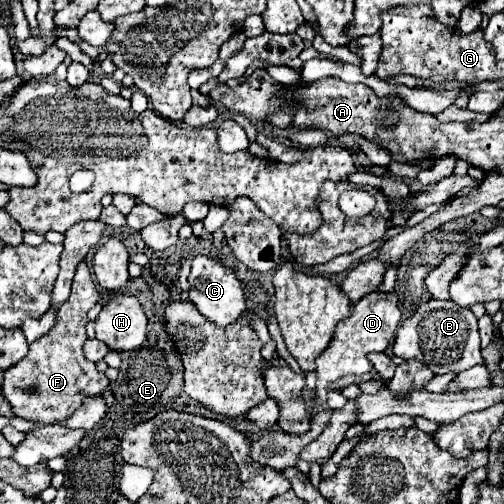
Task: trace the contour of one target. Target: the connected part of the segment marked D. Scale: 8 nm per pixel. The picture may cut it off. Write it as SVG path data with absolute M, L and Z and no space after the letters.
M370 292L352 306L352 316L336 326L334 340L330 342L328 350L316 360L316 374L318 374L316 402L326 402L326 394L332 392L330 384L342 378L344 374L368 374L372 370L372 362L368 360L368 354L378 350L384 352L384 348L388 348L396 328L399 327L401 316L396 292L388 292L388 294Z

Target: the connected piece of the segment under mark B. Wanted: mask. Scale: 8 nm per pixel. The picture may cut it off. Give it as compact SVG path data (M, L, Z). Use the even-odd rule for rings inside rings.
M428 300L396 332L394 356L424 362L432 374L460 374L482 364L476 316L452 300Z

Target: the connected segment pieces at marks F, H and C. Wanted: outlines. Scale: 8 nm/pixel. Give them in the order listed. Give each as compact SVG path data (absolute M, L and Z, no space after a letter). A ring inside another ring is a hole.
M80 262L72 284L72 294L66 304L58 308L52 332L36 340L36 344L30 344L30 352L28 356L24 356L24 360L4 370L2 392L16 416L26 420L38 420L42 424L66 420L76 412L76 408L80 408L84 398L102 394L104 388L110 384L106 374L98 372L96 364L84 360L82 354L82 344L86 342L86 314L96 304L96 300L96 284L90 276L86 262ZM28 388L36 388L36 392L28 392Z
M114 296L96 318L96 338L110 350L134 350L146 340L148 318L134 296Z
M196 256L194 258L192 272L190 272L190 286L192 288L190 288L188 300L192 300L196 304L200 314L208 316L208 320L212 320L218 326L234 324L236 318L240 318L246 312L244 290L242 290L242 284L238 282L234 270L222 266L216 260L210 260L208 256Z

